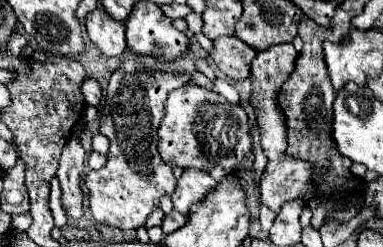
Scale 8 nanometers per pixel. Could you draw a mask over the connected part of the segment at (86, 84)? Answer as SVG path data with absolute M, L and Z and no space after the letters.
M87 76L83 82L81 82L81 94L85 98L87 104L93 104L93 106L99 106L101 102L101 86L95 78Z

